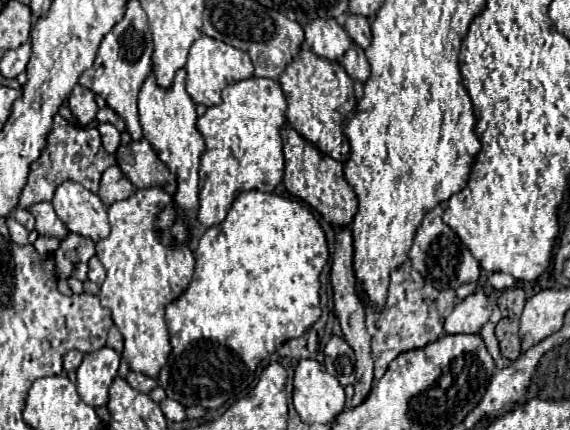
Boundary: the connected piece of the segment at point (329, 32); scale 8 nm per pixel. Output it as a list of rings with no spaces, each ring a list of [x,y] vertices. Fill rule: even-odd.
[[[316,18],[316,22],[310,22],[304,28],[304,32],[306,44],[312,48],[312,52],[328,60],[340,60],[352,46],[350,36],[334,18]]]

